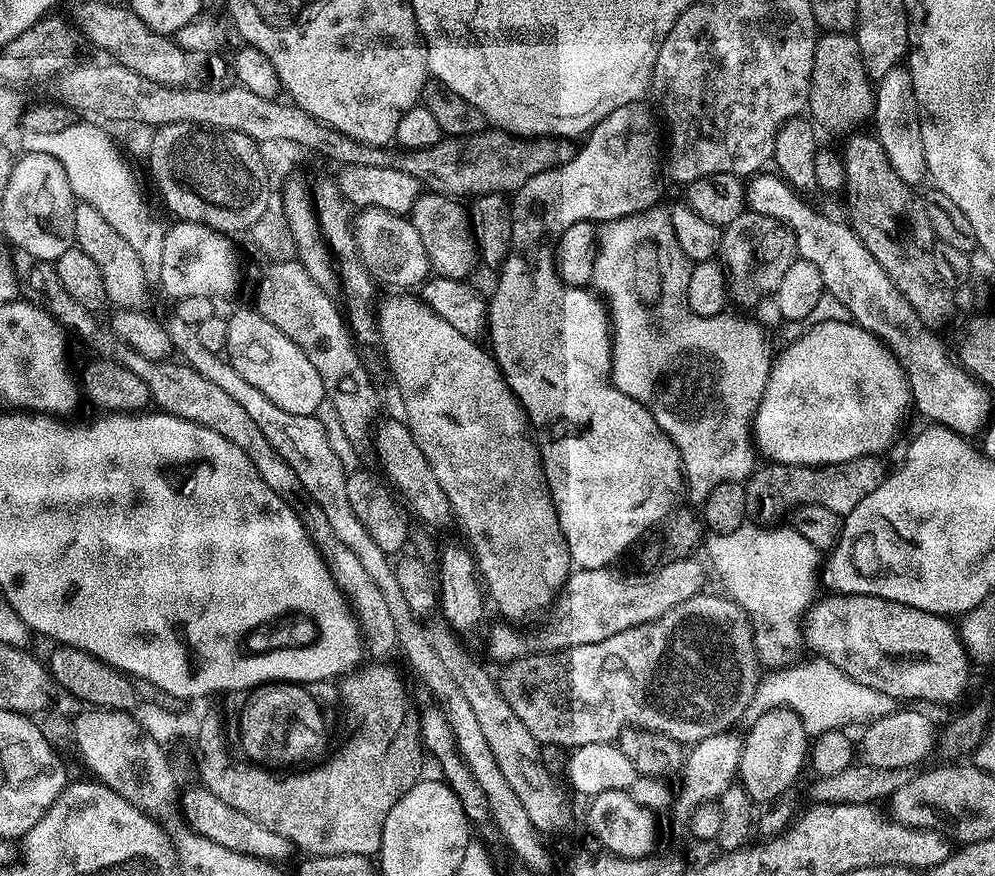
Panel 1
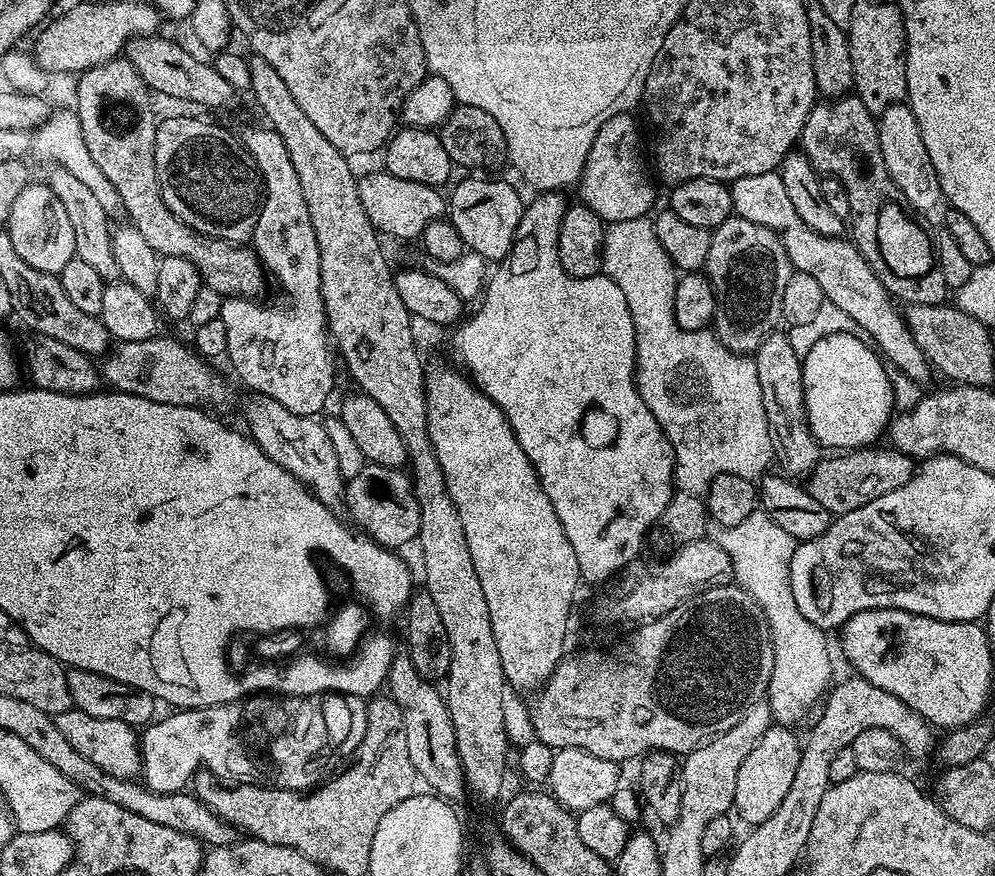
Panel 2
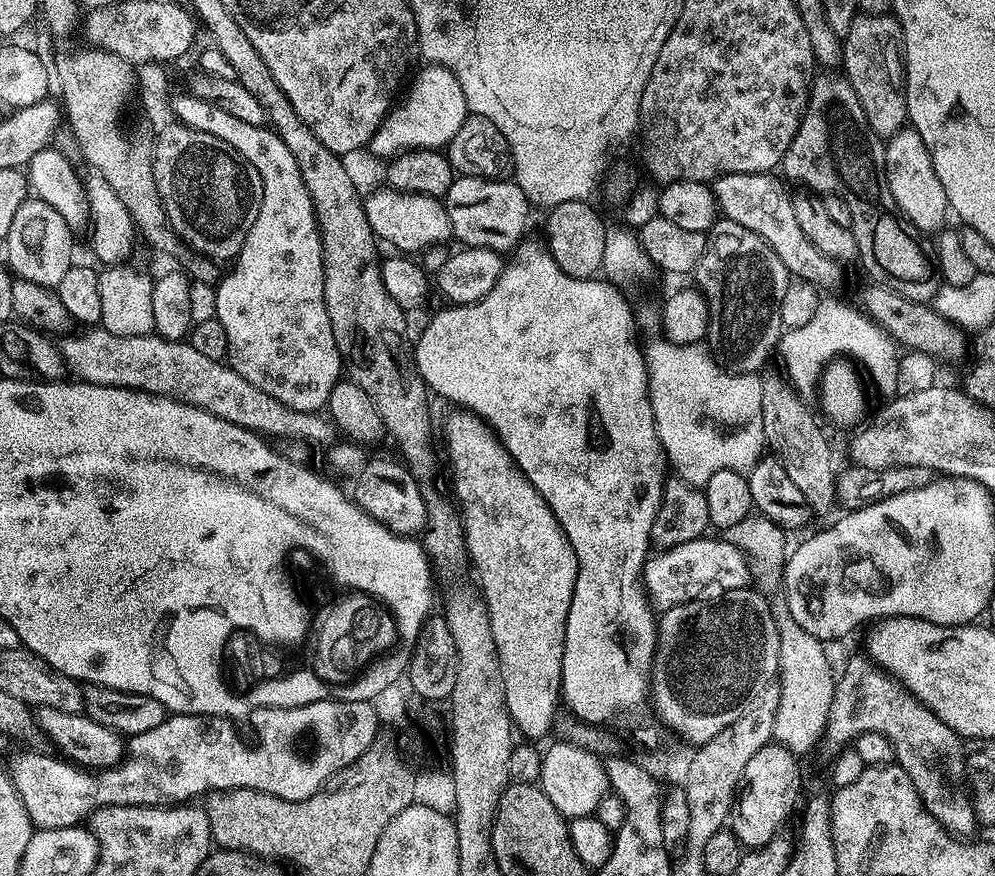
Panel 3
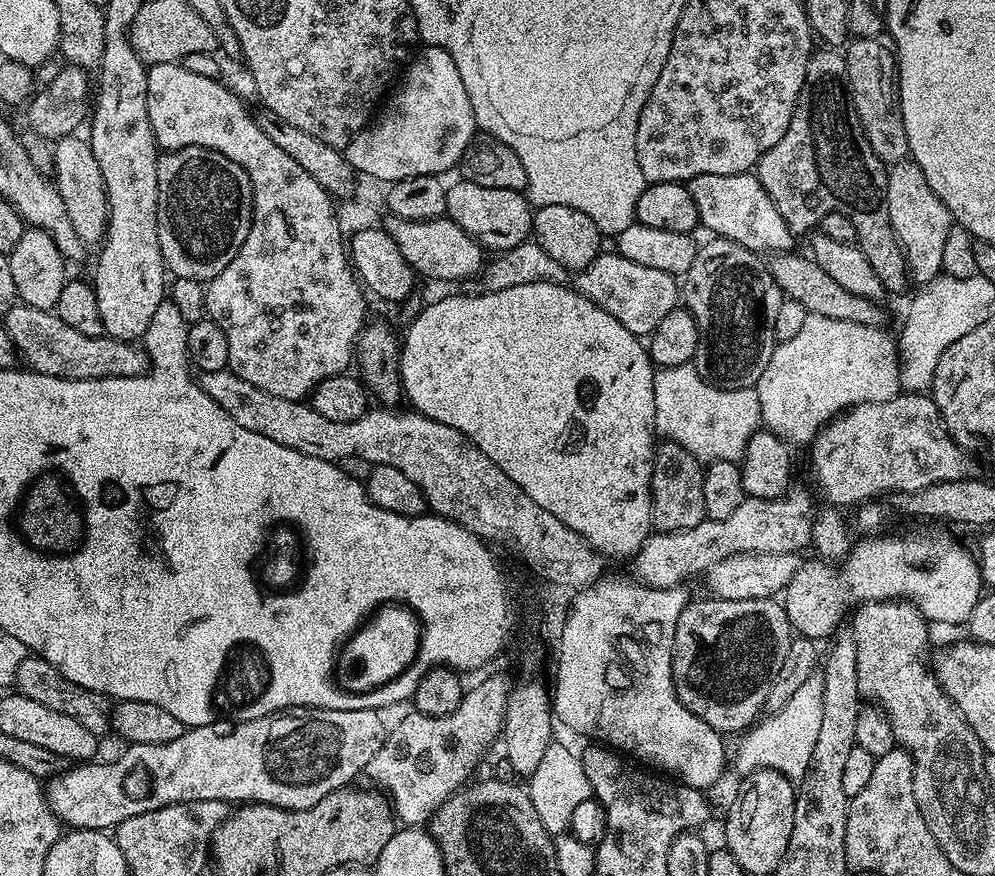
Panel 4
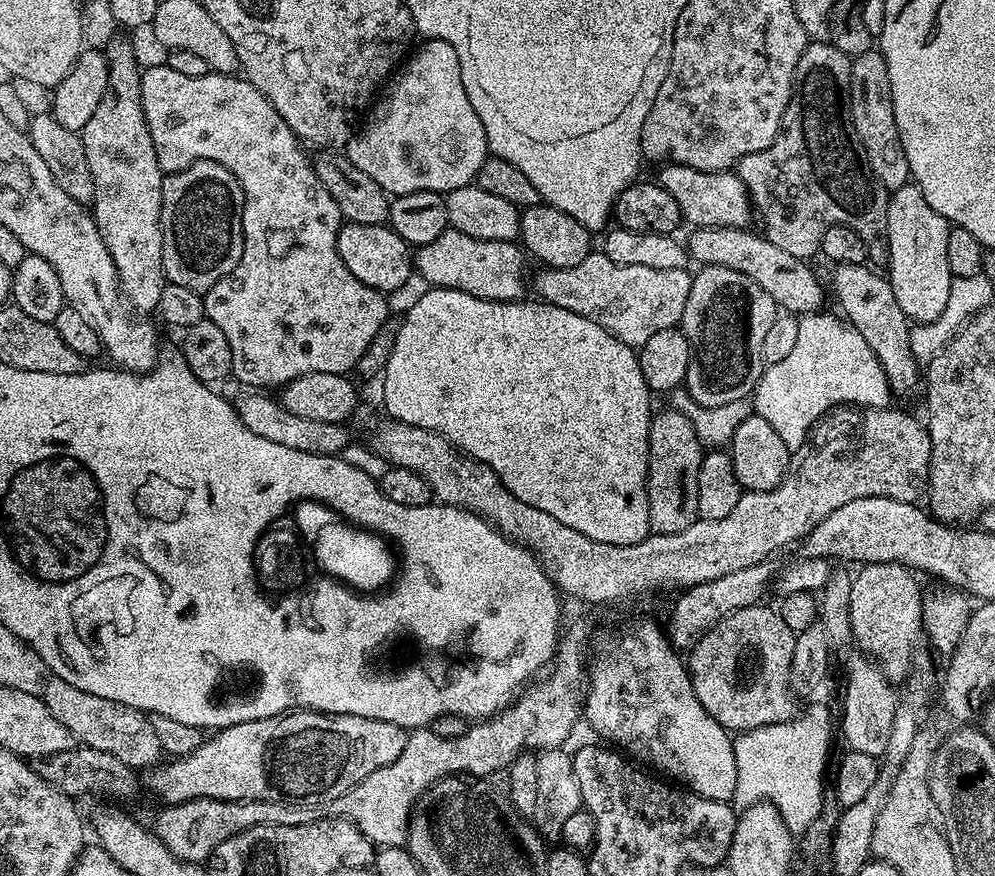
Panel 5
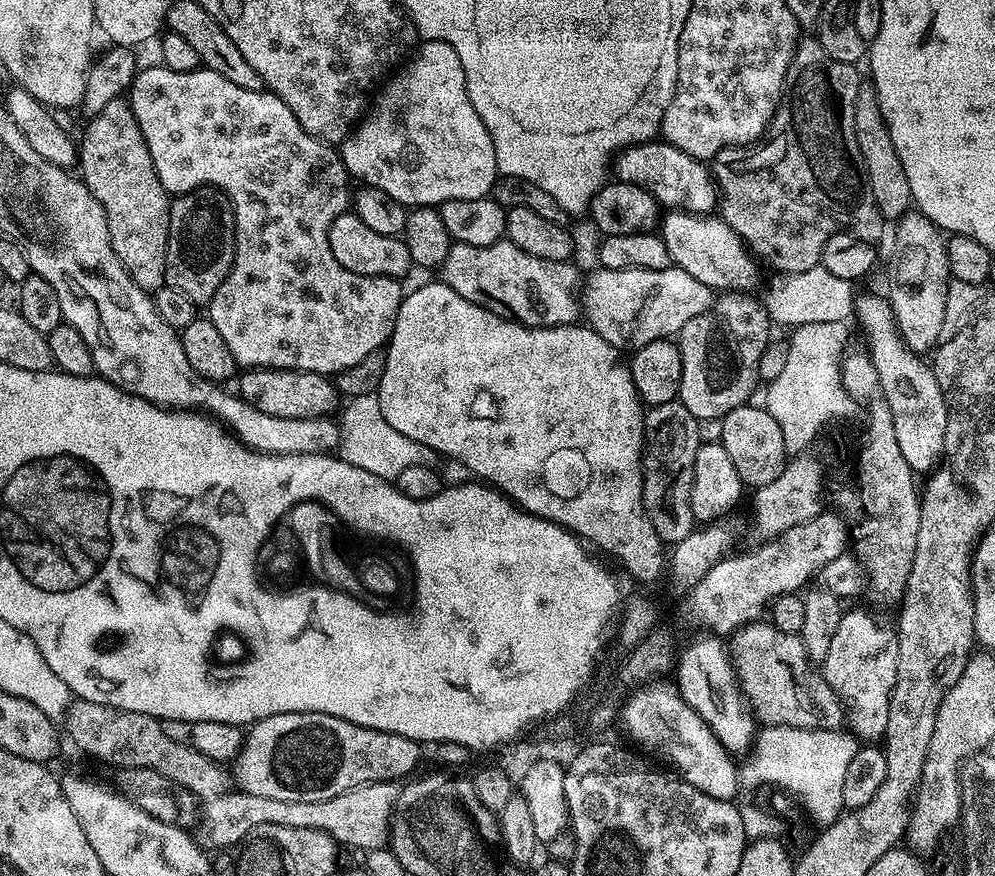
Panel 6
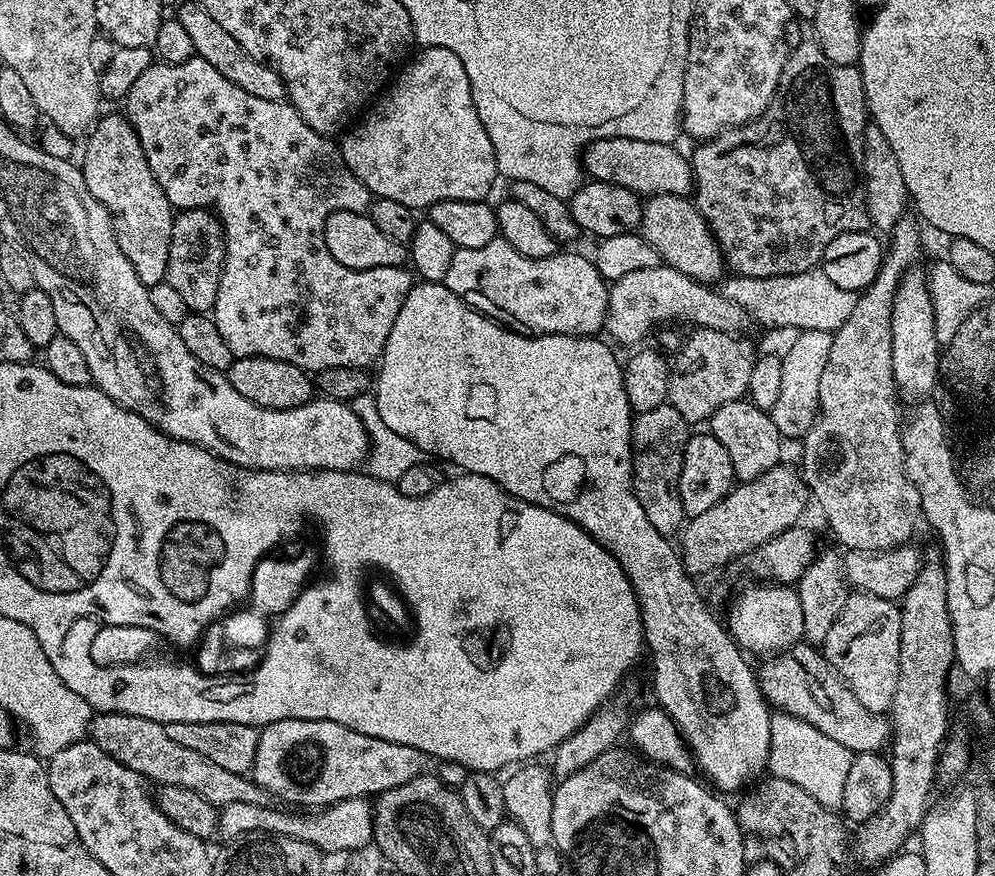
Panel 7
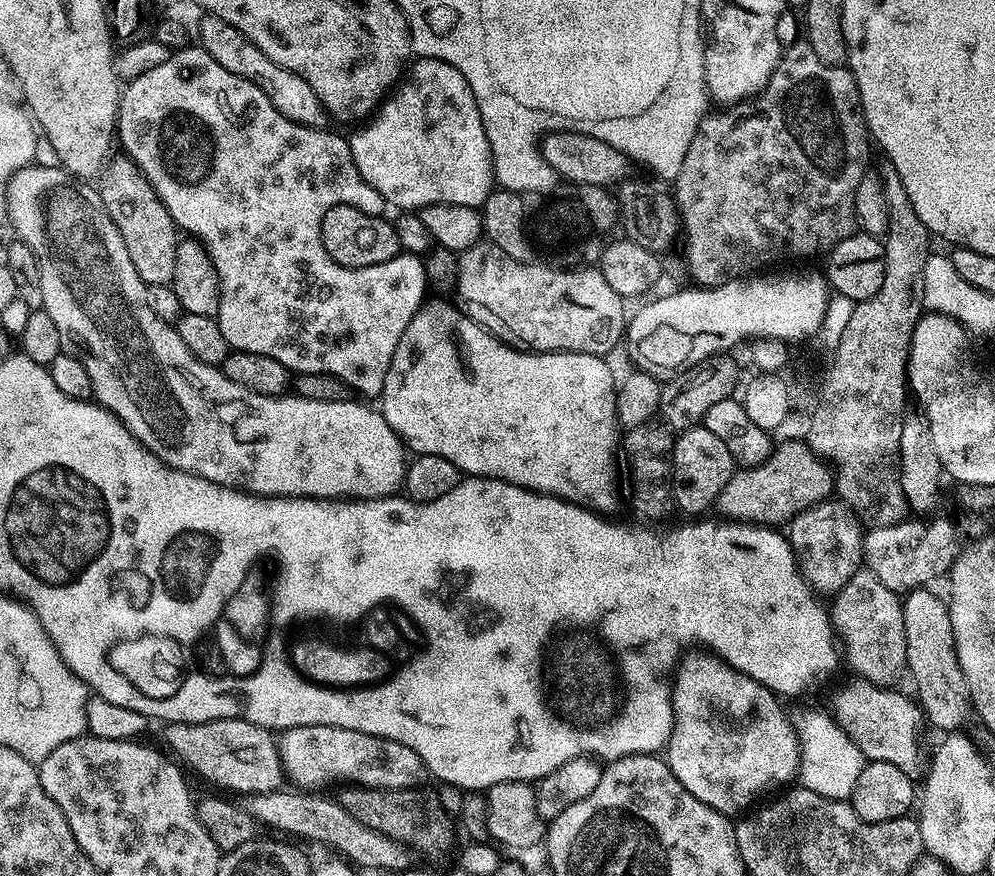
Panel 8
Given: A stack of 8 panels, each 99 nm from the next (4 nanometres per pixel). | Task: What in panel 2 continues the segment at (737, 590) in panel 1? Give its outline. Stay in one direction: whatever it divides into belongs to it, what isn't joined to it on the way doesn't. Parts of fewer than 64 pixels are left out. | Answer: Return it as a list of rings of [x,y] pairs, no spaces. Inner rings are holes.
[[[757,510],[750,514],[750,518],[745,518],[743,522],[738,522],[738,526],[730,526],[729,528],[717,527],[715,529],[714,539],[716,544],[722,550],[726,550],[726,554],[732,563],[732,575],[735,583],[746,591],[754,598],[754,602],[758,602],[758,606],[762,606],[762,614],[766,614],[766,622],[768,623],[768,633],[772,639],[772,649],[774,650],[774,666],[770,670],[770,682],[768,683],[768,691],[766,693],[766,700],[772,711],[772,719],[777,724],[785,726],[796,726],[796,723],[811,710],[812,704],[819,705],[825,699],[826,693],[829,691],[832,680],[832,656],[828,653],[828,640],[826,637],[825,629],[814,626],[814,622],[810,622],[810,618],[805,618],[802,610],[798,610],[798,602],[794,602],[794,594],[790,590],[790,562],[792,555],[796,549],[797,541],[793,540],[790,534],[786,534],[786,530],[782,530],[782,526],[778,526],[778,522],[774,522],[767,516],[763,510]]]

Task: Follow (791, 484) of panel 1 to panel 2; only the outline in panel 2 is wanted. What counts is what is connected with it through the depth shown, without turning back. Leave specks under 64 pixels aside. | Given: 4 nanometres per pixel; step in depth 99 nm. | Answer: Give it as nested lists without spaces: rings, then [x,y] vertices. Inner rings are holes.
[[[865,446],[855,450],[845,451],[843,454],[832,454],[829,458],[821,459],[820,463],[808,473],[806,477],[806,487],[810,498],[815,498],[817,502],[822,502],[826,510],[831,512],[833,517],[845,516],[850,510],[858,510],[866,506],[866,502],[874,502],[882,494],[890,494],[890,490],[898,490],[898,486],[906,486],[910,478],[918,471],[918,464],[913,457],[899,452],[898,449],[885,446]]]

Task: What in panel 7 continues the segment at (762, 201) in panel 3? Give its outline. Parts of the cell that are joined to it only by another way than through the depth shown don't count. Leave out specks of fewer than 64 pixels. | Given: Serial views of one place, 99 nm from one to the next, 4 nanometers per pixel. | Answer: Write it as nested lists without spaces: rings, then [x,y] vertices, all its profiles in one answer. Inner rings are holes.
[[[602,138],[595,140],[582,152],[582,168],[591,179],[626,186],[641,198],[670,194],[687,197],[693,191],[692,166],[687,155],[683,156],[671,143],[630,138]]]

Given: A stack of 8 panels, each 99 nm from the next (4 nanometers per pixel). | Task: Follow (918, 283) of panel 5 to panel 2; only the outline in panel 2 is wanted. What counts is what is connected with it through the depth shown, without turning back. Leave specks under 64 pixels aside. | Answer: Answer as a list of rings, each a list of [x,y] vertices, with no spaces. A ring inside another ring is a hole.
[[[901,102],[879,113],[878,127],[882,158],[894,186],[902,190],[906,202],[910,202],[910,206],[916,209],[917,213],[934,211],[942,204],[942,193],[934,162],[930,162],[930,154],[926,154],[926,142],[922,142],[922,130],[918,130],[918,118],[914,118],[907,103]]]

